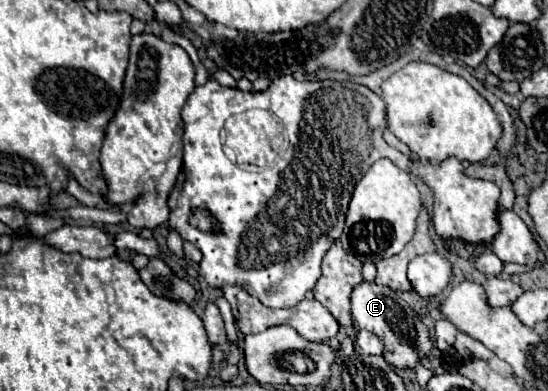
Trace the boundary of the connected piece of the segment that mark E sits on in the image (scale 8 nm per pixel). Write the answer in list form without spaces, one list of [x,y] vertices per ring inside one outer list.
[[[362,282],[356,286],[352,292],[352,316],[358,328],[374,332],[384,342],[384,360],[396,370],[410,370],[432,352],[434,342],[430,340],[426,324],[402,300],[402,296],[388,286],[378,286],[374,282]]]

